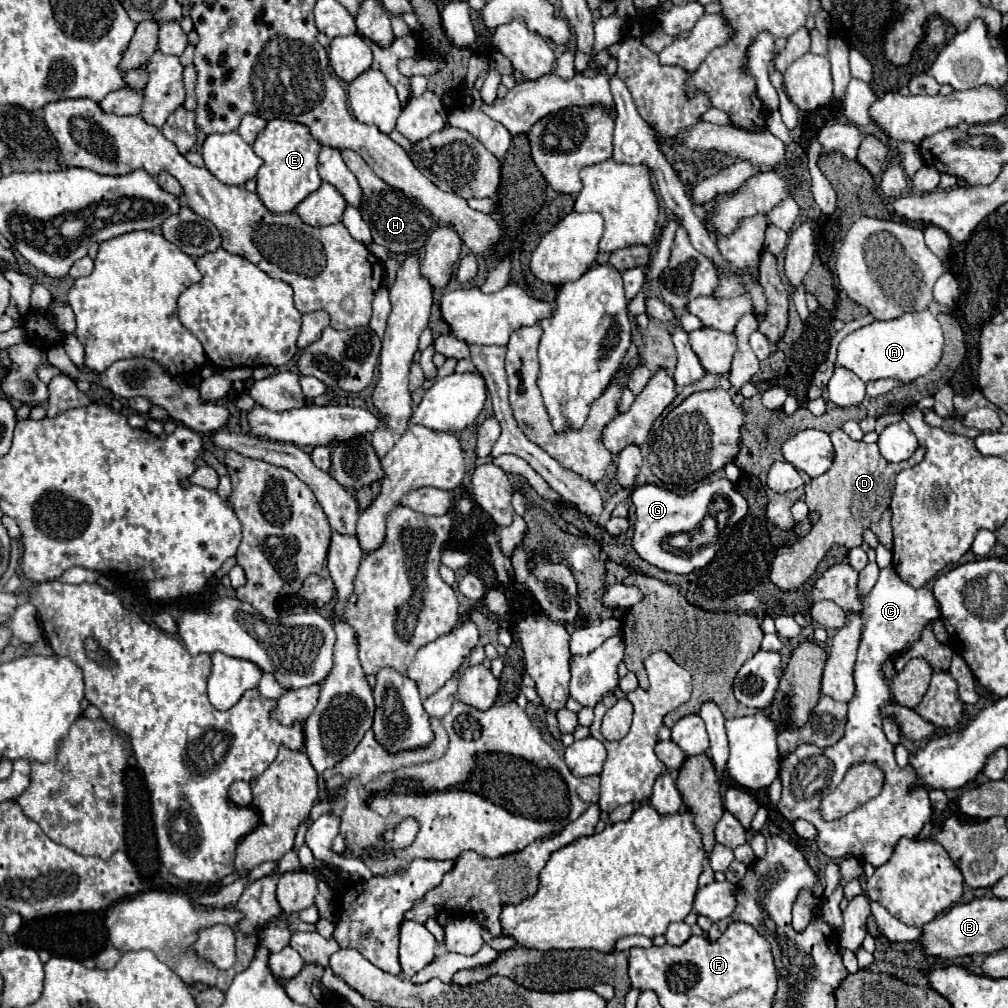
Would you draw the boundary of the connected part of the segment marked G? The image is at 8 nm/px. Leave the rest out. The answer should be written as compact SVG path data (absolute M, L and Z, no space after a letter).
M714 478L710 480L708 484L700 484L692 494L688 496L678 496L670 490L664 490L660 486L654 486L654 484L644 484L644 486L638 486L634 488L632 492L632 504L636 508L636 524L634 524L634 536L632 536L632 546L636 550L636 554L654 564L656 568L660 570L666 570L666 572L674 572L674 574L690 574L698 568L704 568L718 552L720 544L708 544L704 548L700 548L698 552L694 552L692 556L688 558L682 558L682 556L676 556L676 554L670 554L668 550L664 550L664 540L672 534L678 534L678 532L696 532L700 528L700 522L704 516L708 516L708 508L710 504L714 502L714 498L722 496L726 502L728 502L728 510L730 510L730 516L728 516L728 526L734 528L748 512L748 504L744 500L744 496L740 496L734 488L734 484L728 480L728 478Z

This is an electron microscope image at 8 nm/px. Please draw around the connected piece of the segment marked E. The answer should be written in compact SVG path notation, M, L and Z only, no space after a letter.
M274 118L258 134L252 146L254 146L254 152L262 158L262 166L256 176L256 182L258 182L256 192L270 212L276 212L276 214L292 212L308 194L320 188L320 176L316 166L318 166L318 154L322 144L316 138L312 138L310 130L304 124L294 120Z

